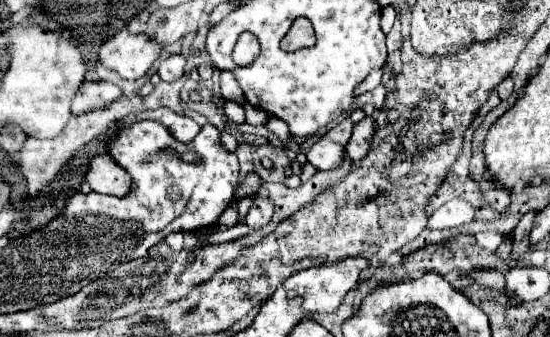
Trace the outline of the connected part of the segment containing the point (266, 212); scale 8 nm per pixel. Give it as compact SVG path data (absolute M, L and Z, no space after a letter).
M255 197L253 199L253 207L249 209L247 217L245 217L245 225L253 231L257 229L263 229L273 217L273 203L269 199L259 199Z

